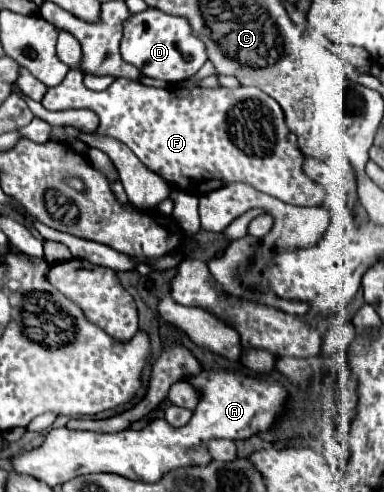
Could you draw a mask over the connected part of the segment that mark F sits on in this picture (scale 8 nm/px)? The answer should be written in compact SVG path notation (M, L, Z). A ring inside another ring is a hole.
M70 69L68 75L66 75L66 79L64 79L58 87L50 87L50 89L48 89L48 93L46 93L44 99L42 99L42 105L44 105L46 109L50 109L50 111L64 111L64 109L90 109L90 111L94 111L94 113L100 117L100 127L98 127L96 135L108 135L108 137L114 137L114 139L120 139L122 143L126 143L126 145L134 151L134 155L136 155L152 173L160 175L160 177L162 177L170 187L174 187L174 189L182 189L182 191L186 191L186 193L192 193L192 195L198 195L198 197L200 197L200 195L206 195L206 193L210 193L210 191L214 191L214 189L220 189L222 185L228 185L228 183L234 183L234 181L242 181L242 183L248 183L248 185L252 185L254 189L258 189L258 191L262 191L262 193L268 193L268 195L272 195L272 197L276 197L276 199L280 199L280 201L284 201L284 203L300 205L300 207L316 207L316 205L322 205L322 201L324 201L324 187L318 185L318 183L314 183L314 181L310 181L310 179L304 175L304 171L302 171L304 153L300 150L298 141L296 144L297 147L294 147L294 145L288 141L290 131L286 125L282 108L272 99L272 97L270 97L270 95L262 93L258 87L236 87L236 89L226 89L226 87L198 87L198 85L194 85L194 87L176 87L176 89L156 89L156 87L146 87L146 85L142 85L142 83L138 83L138 81L116 79L106 91L100 91L100 93L98 93L98 91L90 91L90 89L84 87L80 69Z

